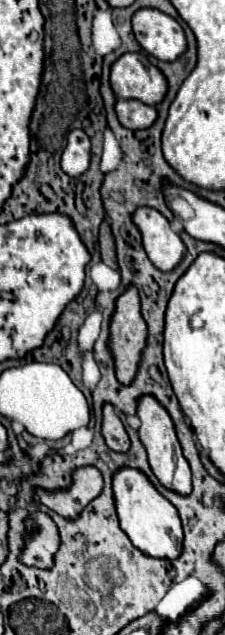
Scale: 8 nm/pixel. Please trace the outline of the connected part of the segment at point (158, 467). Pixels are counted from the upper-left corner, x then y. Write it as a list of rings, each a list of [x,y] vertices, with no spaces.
[[[142,394],[138,398],[138,410],[136,410],[138,418],[140,418],[140,440],[148,452],[148,462],[152,466],[152,472],[156,474],[156,478],[166,486],[166,488],[172,488],[180,494],[188,494],[192,490],[192,484],[190,484],[190,466],[188,462],[184,460],[182,456],[182,448],[180,448],[180,442],[176,438],[176,432],[174,432],[174,424],[172,424],[172,418],[170,414],[166,412],[166,408],[152,396],[152,394]]]

